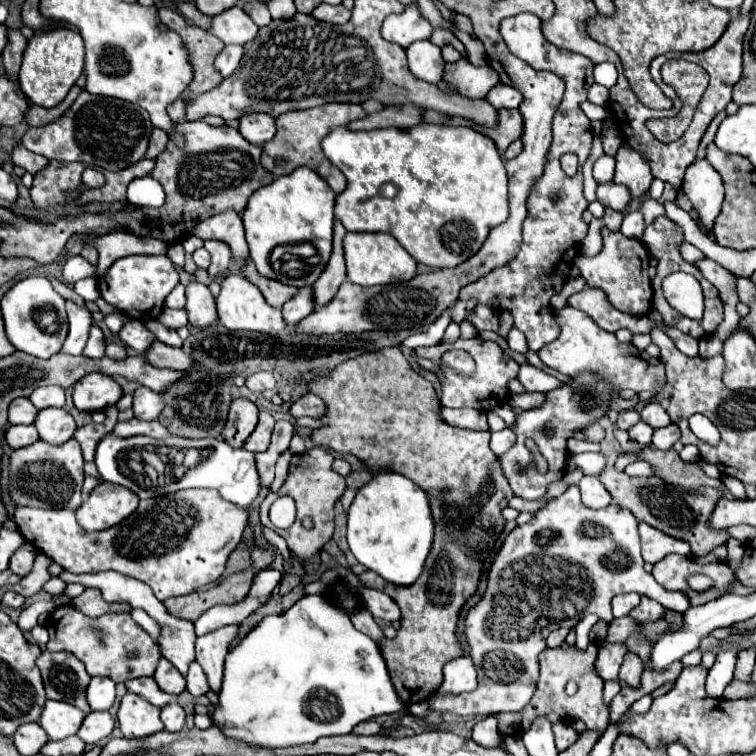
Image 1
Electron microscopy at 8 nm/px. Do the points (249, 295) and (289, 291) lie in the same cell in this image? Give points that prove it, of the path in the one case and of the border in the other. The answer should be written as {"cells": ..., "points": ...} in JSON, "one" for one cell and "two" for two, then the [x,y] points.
{"cells":"two","points":[[238,271],[244,274],[244,277],[260,290],[269,306],[281,309]]}

